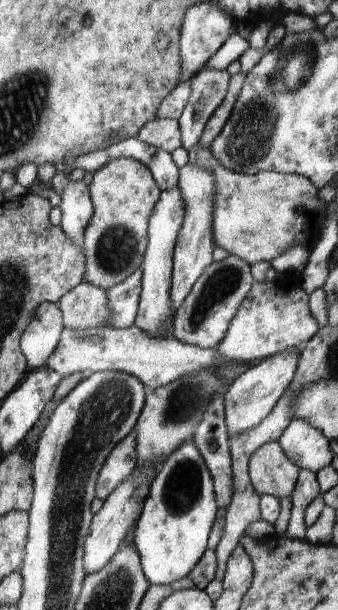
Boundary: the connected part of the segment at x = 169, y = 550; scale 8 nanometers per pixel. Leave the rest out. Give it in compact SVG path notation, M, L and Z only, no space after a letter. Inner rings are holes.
M194 440L186 442L165 463L163 470L155 479L150 495L143 506L142 517L137 524L135 546L141 553L143 568L151 585L173 585L192 574L194 568L197 568L205 558L206 552L210 550L209 541L220 512L222 510L217 500L217 486L210 466L198 444Z

